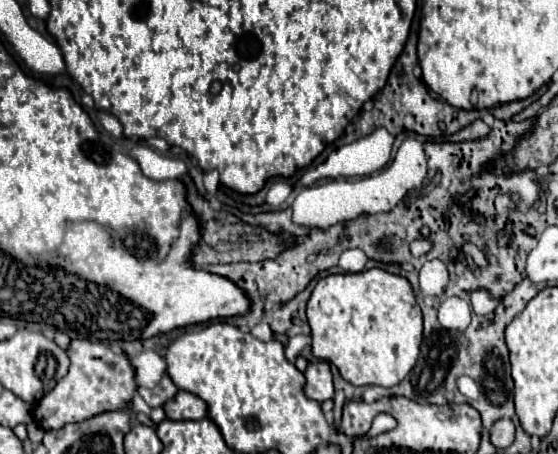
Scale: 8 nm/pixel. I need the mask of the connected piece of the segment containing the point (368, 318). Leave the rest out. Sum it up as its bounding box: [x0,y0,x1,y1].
[307,269,423,387]

